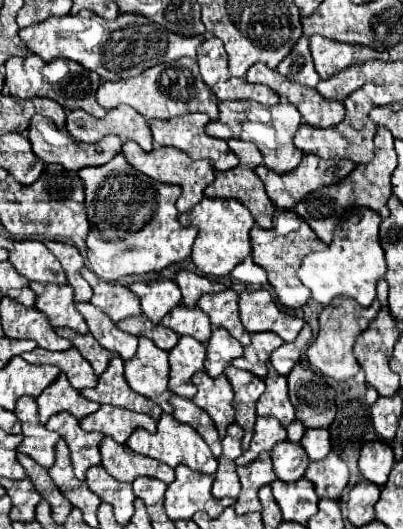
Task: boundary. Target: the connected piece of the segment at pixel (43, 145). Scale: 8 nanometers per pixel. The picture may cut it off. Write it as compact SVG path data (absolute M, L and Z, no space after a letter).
M35 116L31 120L29 126L29 142L33 146L33 152L39 160L43 160L45 164L61 164L67 170L81 170L85 166L101 166L105 162L109 162L115 154L121 152L121 140L117 136L105 136L95 144L85 144L85 142L77 142L73 136L69 136L65 130L61 132L53 122L49 122L43 116Z

